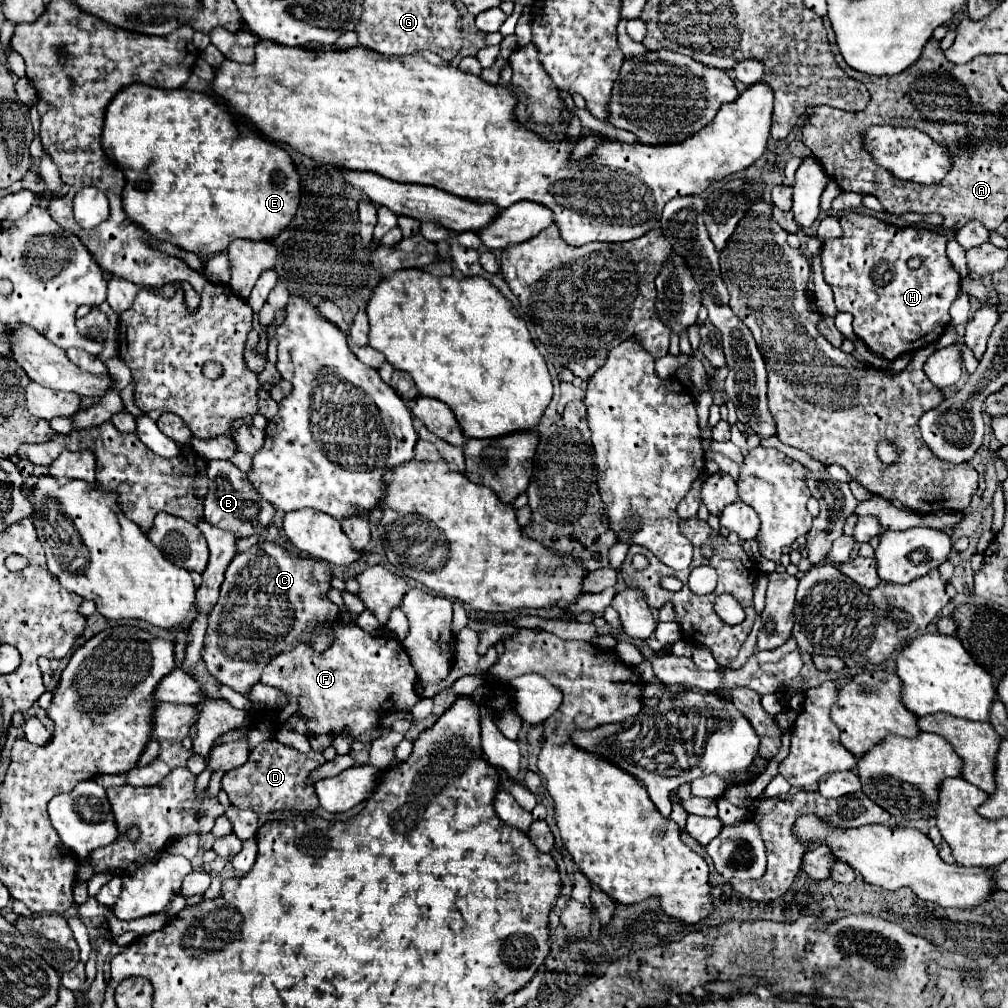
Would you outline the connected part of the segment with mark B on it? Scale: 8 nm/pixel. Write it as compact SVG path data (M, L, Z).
M209 461L207 469L209 491L205 495L205 519L213 527L231 531L235 537L251 537L261 535L263 529L271 523L275 509L269 501L263 501L257 491L247 481L247 475L233 467L229 461Z

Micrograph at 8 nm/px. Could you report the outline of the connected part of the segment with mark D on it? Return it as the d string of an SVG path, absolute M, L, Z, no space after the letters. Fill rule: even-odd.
M265 741L249 753L249 761L229 773L221 781L221 789L229 795L231 805L239 809L251 809L255 813L271 813L279 809L289 811L313 811L319 807L313 783L309 783L309 771L323 765L325 759L321 753L303 755L295 749L289 749L275 741Z

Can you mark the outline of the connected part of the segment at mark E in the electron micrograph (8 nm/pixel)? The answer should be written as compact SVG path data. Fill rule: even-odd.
M143 83L127 85L107 105L105 125L103 125L103 149L107 153L111 151L113 161L119 165L119 169L125 175L123 209L125 209L127 217L133 219L143 229L147 229L149 233L153 233L153 237L157 237L161 241L169 241L173 245L179 245L179 247L183 247L183 249L199 255L201 259L225 251L229 247L229 243L235 241L235 239L253 239L253 241L259 241L259 239L273 239L273 237L277 237L289 225L289 221L293 219L293 215L297 211L297 205L299 205L299 193L301 193L299 175L297 175L297 169L295 169L291 157L287 157L287 151L281 149L279 145L269 143L261 135L257 135L249 127L247 121L233 117L221 103L217 103L217 99L213 99L211 95L205 95L205 93L195 93L195 91L189 91L189 89L169 91L169 89L149 87L149 85L143 85Z

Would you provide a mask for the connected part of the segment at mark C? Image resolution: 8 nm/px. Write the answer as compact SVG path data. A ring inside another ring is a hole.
M257 543L249 551L237 553L225 571L219 601L209 615L205 647L201 653L207 671L227 687L239 693L247 693L249 687L259 681L261 671L271 661L271 657L293 649L301 641L311 641L315 623L337 619L339 609L327 599L327 591L331 587L329 577L331 569L325 565L325 561L293 555L273 543Z

